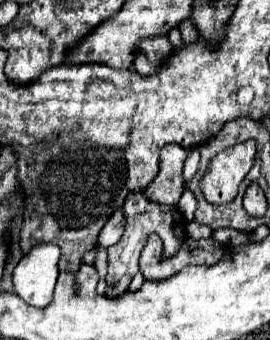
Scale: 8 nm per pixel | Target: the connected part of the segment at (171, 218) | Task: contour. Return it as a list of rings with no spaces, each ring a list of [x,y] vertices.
[[[145,189],[129,193],[121,209],[123,209],[123,215],[125,215],[125,233],[123,233],[119,243],[115,243],[113,247],[107,249],[109,251],[109,271],[107,271],[107,277],[105,277],[105,281],[107,281],[105,297],[119,297],[119,295],[123,295],[129,289],[129,283],[131,283],[133,275],[137,273],[139,253],[143,249],[143,243],[147,241],[147,237],[151,233],[159,233],[159,237],[163,241],[163,259],[173,257],[179,251],[181,243],[185,241],[185,219],[177,211],[177,207],[169,207],[169,205],[161,205],[161,203],[151,201],[145,195]]]

